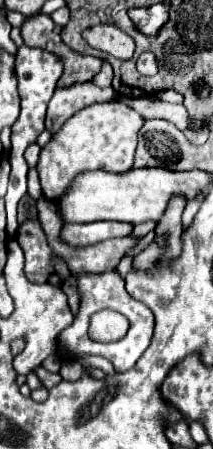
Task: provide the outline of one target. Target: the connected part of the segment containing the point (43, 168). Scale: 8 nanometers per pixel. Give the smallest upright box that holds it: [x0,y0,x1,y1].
[37,101,143,201]

